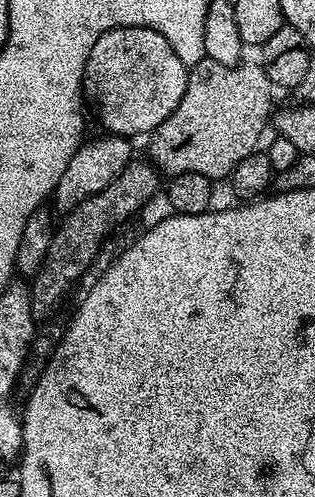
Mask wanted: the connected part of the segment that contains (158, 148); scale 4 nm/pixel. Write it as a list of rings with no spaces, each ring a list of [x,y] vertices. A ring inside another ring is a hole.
[[[207,59],[197,61],[195,66],[188,69],[188,86],[181,102],[151,134],[152,142],[148,145],[147,156],[157,169],[168,175],[197,173],[213,179],[231,178],[234,167],[238,167],[238,163],[246,159],[246,155],[257,152],[259,145],[256,144],[264,133],[264,124],[267,121],[269,124],[270,114],[273,112],[272,93],[274,94],[274,87],[270,79],[266,79],[259,64],[223,65]]]

